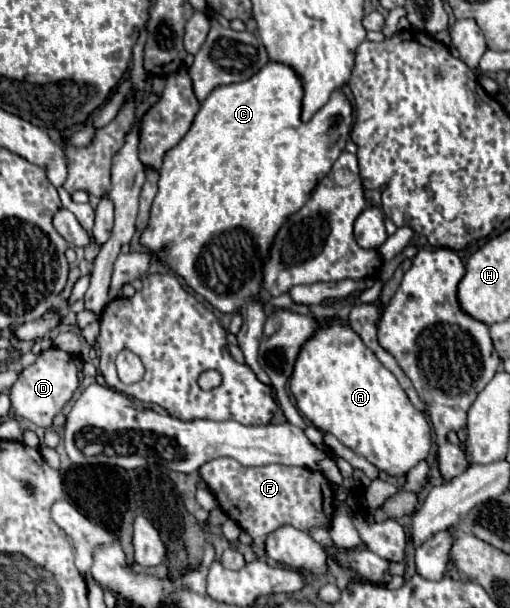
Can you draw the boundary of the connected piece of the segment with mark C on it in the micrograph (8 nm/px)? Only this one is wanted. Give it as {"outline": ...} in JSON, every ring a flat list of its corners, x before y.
{"outline":[[274,61,244,83,216,87,200,105,190,131,176,147,166,151,158,171,158,193,150,209,150,219,140,235,140,245,152,251,158,261,168,265,212,307,222,313,242,313,244,325,238,333,238,345,248,367,268,387,272,387,272,381,258,365,258,343,266,321,262,303,258,303,262,265,264,259,268,259,276,231,310,199,316,183,330,171,332,163,342,153,352,127,352,107,342,91,336,91,328,105,308,123,300,121,302,95,300,77,290,67]]}

